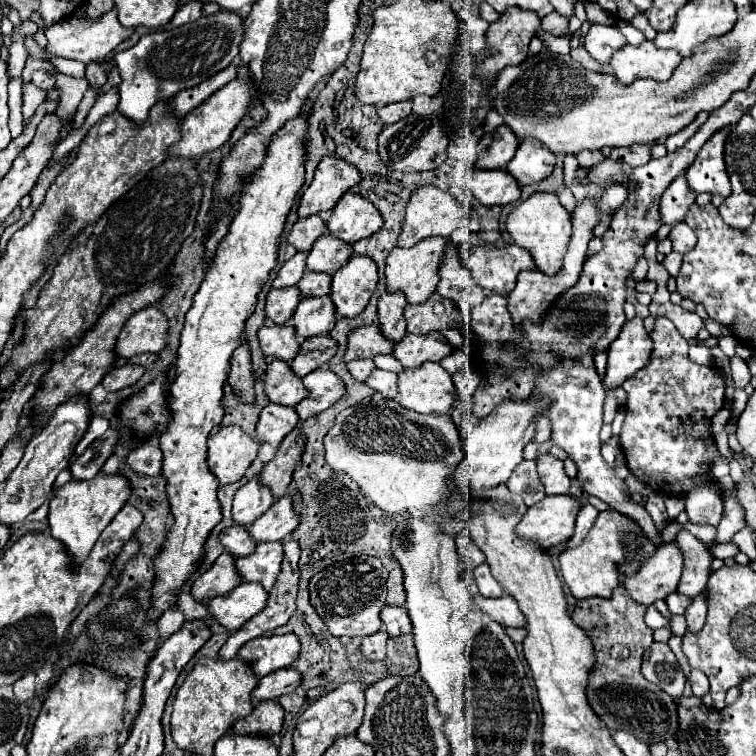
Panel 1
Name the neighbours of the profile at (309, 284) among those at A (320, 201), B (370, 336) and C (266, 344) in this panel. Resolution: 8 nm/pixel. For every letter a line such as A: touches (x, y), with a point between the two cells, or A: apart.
A: apart
B: apart
C: apart

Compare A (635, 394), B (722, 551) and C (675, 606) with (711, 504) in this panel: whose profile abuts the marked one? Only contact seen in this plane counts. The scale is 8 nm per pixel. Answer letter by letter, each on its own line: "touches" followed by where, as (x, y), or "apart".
A: touches (696, 488)
B: apart
C: apart

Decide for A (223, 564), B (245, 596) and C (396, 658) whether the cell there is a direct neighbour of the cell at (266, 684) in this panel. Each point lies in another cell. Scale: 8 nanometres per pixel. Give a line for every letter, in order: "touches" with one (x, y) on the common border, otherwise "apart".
A: apart
B: apart
C: apart

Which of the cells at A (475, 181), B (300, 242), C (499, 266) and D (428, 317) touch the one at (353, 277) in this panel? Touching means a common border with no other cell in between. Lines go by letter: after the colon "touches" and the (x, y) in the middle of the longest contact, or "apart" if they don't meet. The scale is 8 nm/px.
A: apart
B: apart
C: apart
D: apart

